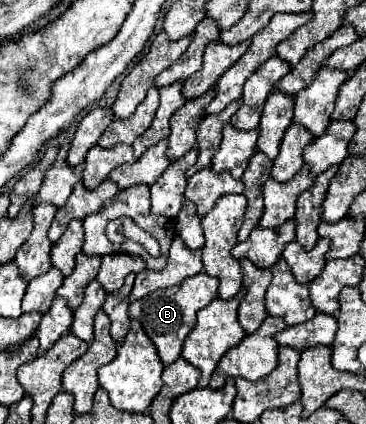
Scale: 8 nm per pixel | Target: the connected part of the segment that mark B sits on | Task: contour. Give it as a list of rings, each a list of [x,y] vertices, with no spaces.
[[[200,272],[192,278],[186,278],[182,286],[172,286],[172,288],[164,288],[164,290],[160,288],[160,290],[146,294],[138,302],[132,302],[128,314],[130,314],[130,318],[136,318],[142,324],[144,332],[156,344],[162,362],[168,366],[180,358],[182,344],[196,326],[196,312],[218,298],[216,290],[218,290],[218,278],[208,276],[206,272]]]

